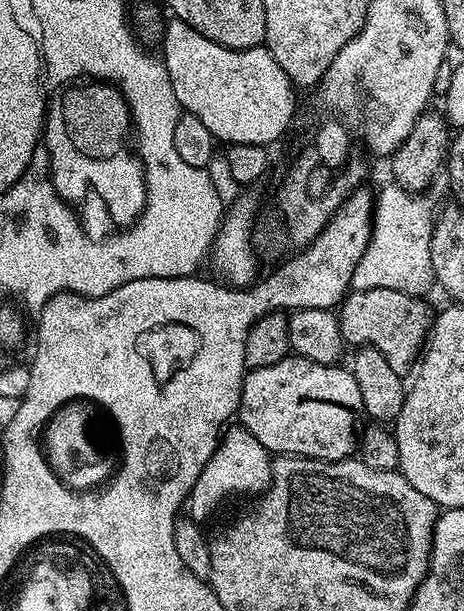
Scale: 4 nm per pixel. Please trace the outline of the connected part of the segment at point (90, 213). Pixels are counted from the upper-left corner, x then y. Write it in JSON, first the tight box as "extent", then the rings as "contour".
{"extent":[50,81,146,241],"contour":[[[84,81],[72,85],[60,99],[60,119],[64,122],[64,131],[68,134],[68,143],[80,155],[68,155],[64,163],[60,163],[50,171],[54,189],[61,199],[76,212],[83,228],[91,239],[97,241],[107,239],[121,229],[127,229],[136,222],[136,218],[144,211],[146,201],[146,181],[144,165],[139,154],[128,144],[128,134],[133,134],[132,115],[128,112],[128,102],[123,93],[110,83],[103,81]]]}

